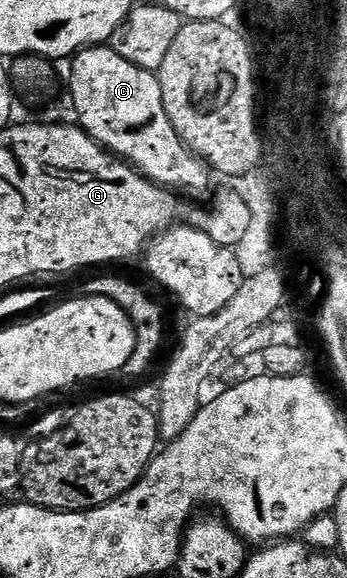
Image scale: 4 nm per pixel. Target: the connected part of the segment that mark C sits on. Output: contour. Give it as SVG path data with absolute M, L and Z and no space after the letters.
M106 44L79 50L73 55L70 64L70 98L78 113L76 122L95 142L99 142L122 161L129 162L139 174L143 174L157 186L165 186L166 189L183 195L202 194L209 188L212 171L182 143L176 128L172 128L172 120L168 120L168 112L164 112L164 96L155 71L145 70L124 60L124 56L120 56Z

